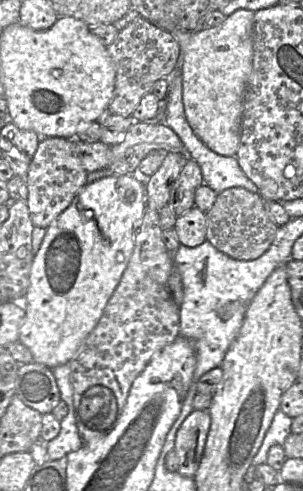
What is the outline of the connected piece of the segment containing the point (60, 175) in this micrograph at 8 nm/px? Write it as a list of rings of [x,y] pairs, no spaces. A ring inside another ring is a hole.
[[[67,138],[41,139],[26,176],[29,214],[34,227],[47,229],[51,222],[66,210],[78,192],[87,184],[87,170],[78,160],[76,147]]]

